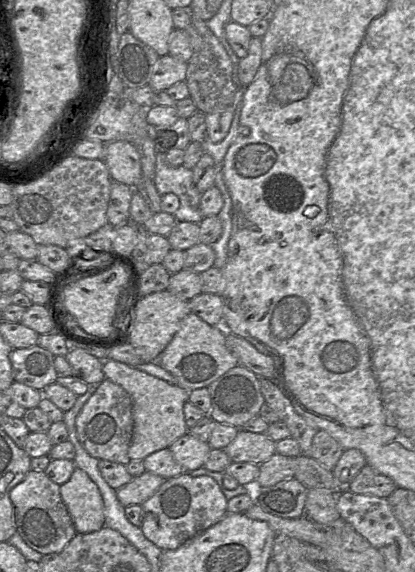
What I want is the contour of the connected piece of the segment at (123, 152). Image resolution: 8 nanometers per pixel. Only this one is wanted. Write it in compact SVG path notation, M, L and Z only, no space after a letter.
M126 140L109 142L104 147L104 162L112 181L137 187L142 178L140 154L134 144Z

